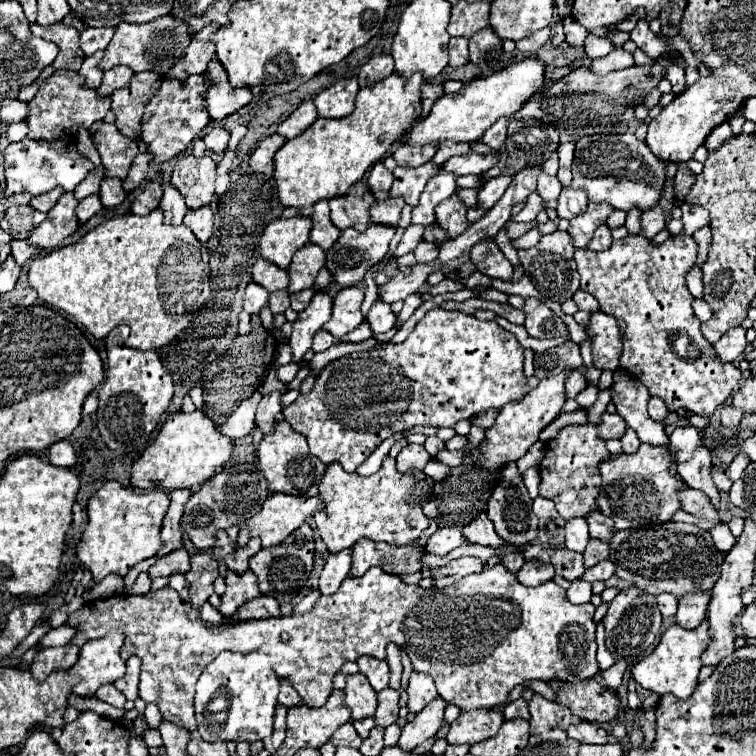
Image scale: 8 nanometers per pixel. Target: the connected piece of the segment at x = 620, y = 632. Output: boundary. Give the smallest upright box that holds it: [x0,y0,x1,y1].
[602,588,662,688]

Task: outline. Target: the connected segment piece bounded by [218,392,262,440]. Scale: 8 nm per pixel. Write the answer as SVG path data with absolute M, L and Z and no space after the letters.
M254 392L250 398L242 400L238 410L226 420L226 424L218 426L218 430L232 438L232 440L238 440L238 438L244 438L248 436L252 430L254 430L254 414L256 414L256 408L258 408L258 402L262 400L262 394L260 392Z

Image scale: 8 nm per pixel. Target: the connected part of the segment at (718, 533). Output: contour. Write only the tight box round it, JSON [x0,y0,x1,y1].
[710,522,734,552]

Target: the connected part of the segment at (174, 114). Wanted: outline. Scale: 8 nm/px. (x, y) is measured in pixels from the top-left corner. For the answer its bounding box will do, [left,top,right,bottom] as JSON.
[142,76,210,162]

